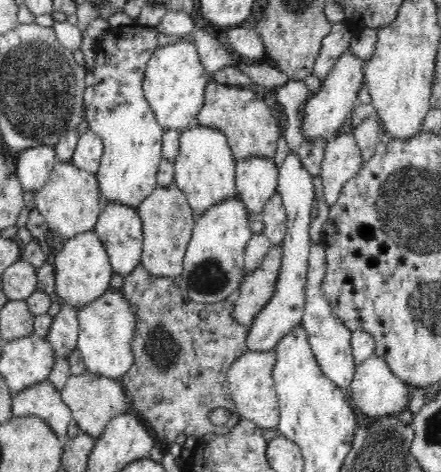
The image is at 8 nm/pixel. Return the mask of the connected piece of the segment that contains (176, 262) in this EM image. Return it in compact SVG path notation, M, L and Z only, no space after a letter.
M158 186L137 208L143 222L143 247L140 263L149 274L174 278L184 270L187 244L191 240L196 216L181 190Z

